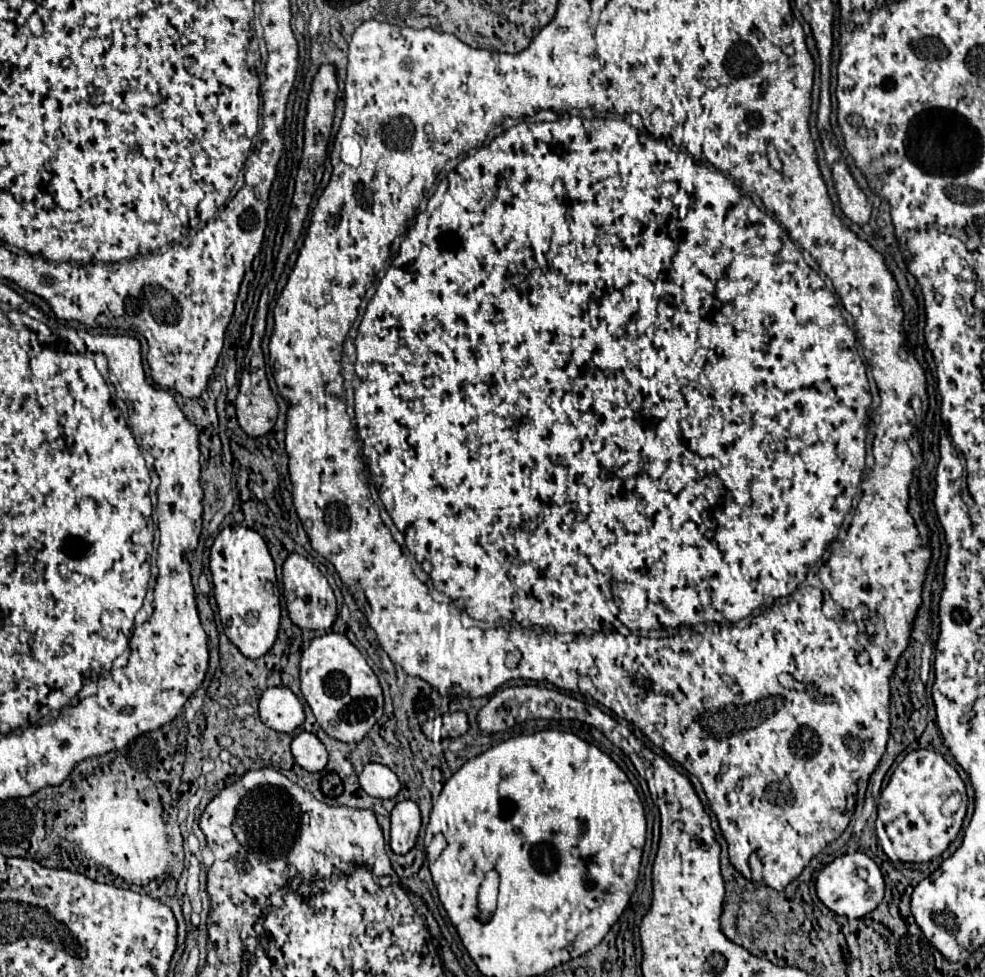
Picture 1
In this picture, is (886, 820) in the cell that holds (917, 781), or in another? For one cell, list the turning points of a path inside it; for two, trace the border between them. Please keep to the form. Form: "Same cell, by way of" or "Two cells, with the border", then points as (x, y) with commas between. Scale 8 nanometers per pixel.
Same cell, by way of (899, 793)

